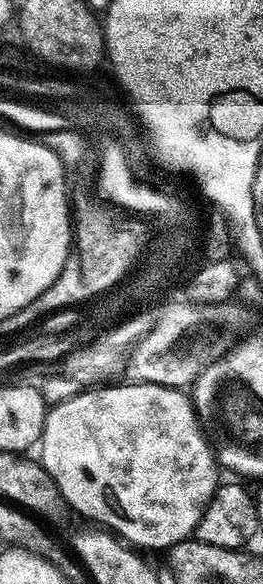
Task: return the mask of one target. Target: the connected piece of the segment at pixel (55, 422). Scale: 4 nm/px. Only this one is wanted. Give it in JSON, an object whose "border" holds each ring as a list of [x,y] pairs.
{"border":[[[128,382],[124,386],[112,386],[116,384],[104,384],[99,388],[89,388],[74,395],[63,402],[57,402],[49,409],[44,421],[44,431],[38,443],[38,461],[41,466],[50,472],[54,484],[62,492],[65,503],[72,506],[84,518],[89,518],[89,523],[99,524],[107,528],[112,534],[119,536],[125,543],[139,548],[141,551],[161,550],[167,551],[174,544],[189,541],[195,535],[198,520],[202,520],[202,512],[210,504],[218,485],[216,470],[218,463],[213,447],[210,445],[205,431],[200,425],[200,420],[196,416],[196,409],[192,406],[192,399],[183,389],[175,386],[159,386],[149,382]]]}

